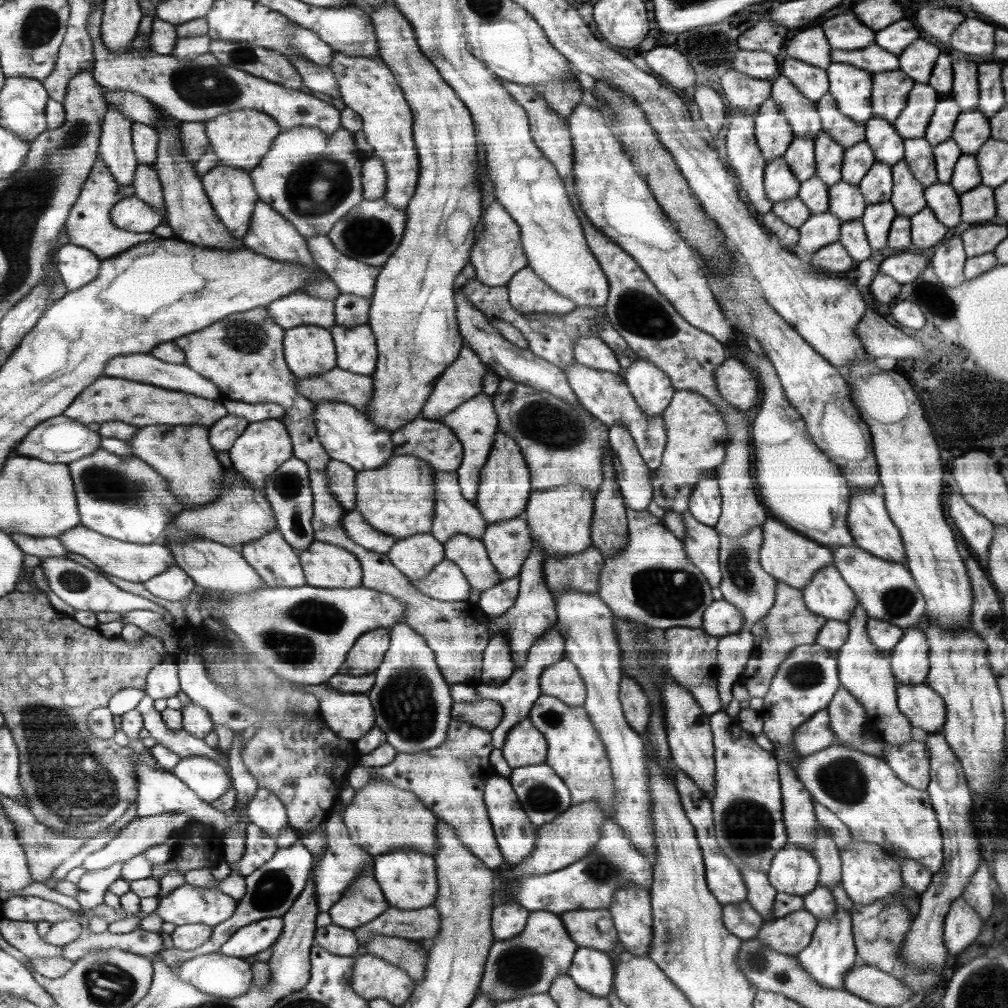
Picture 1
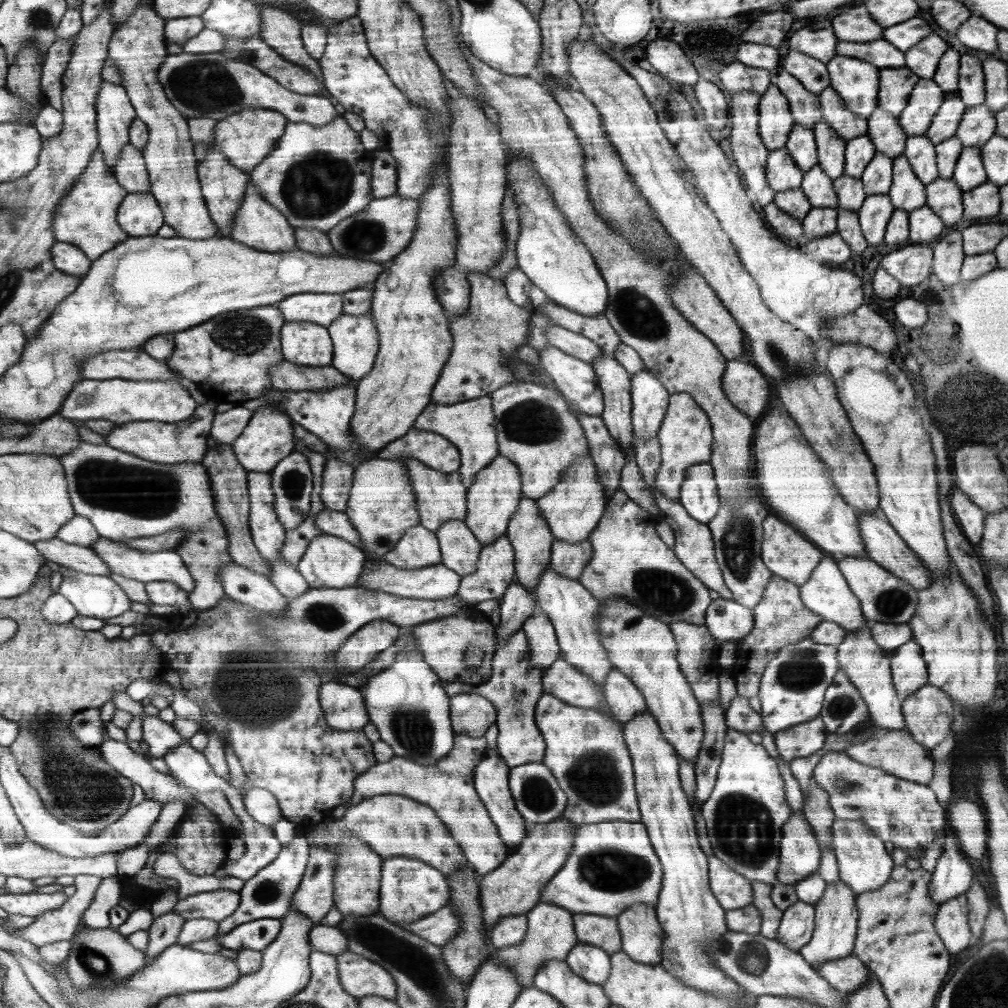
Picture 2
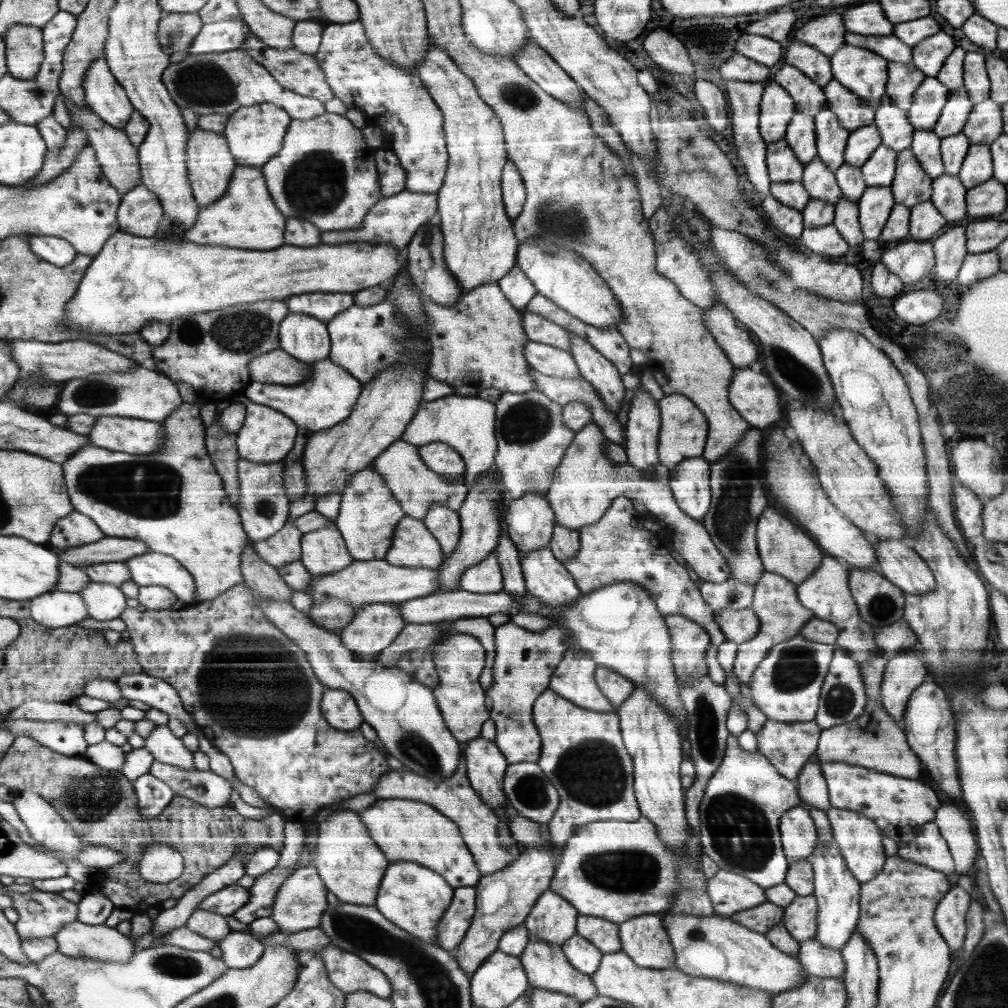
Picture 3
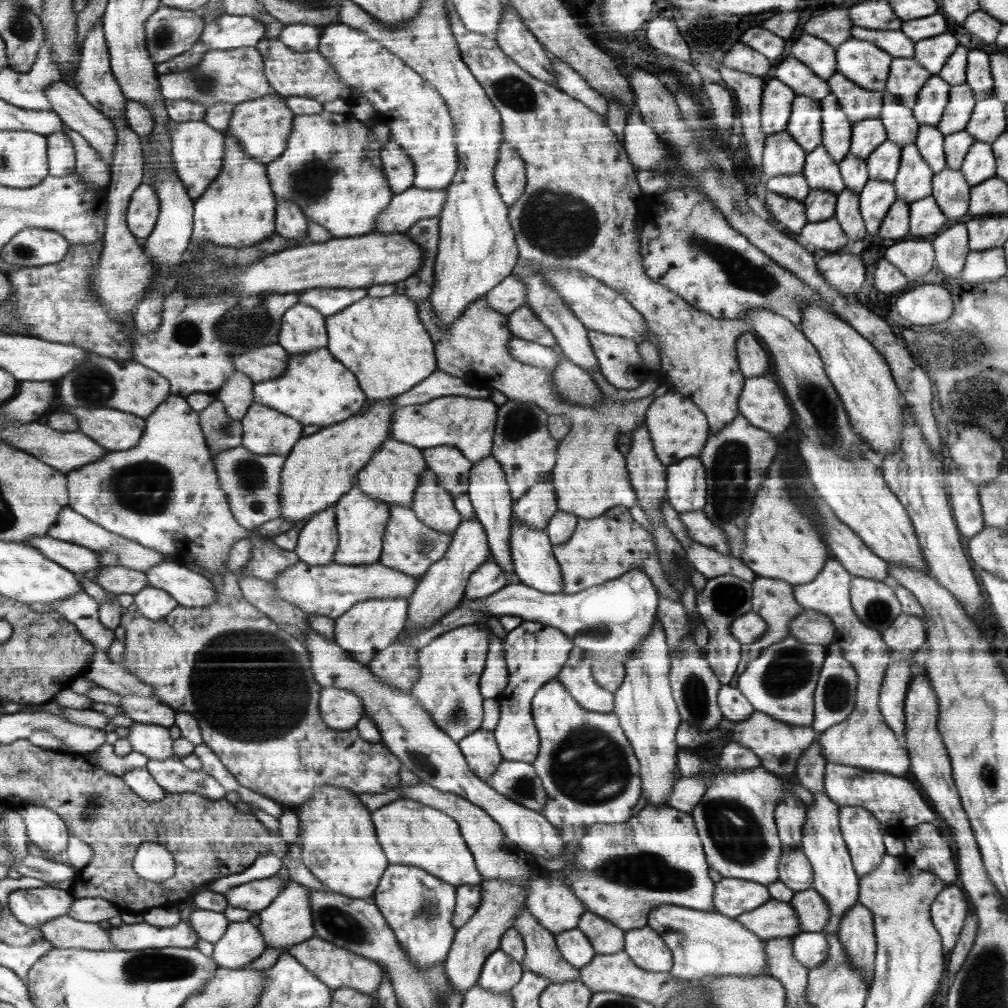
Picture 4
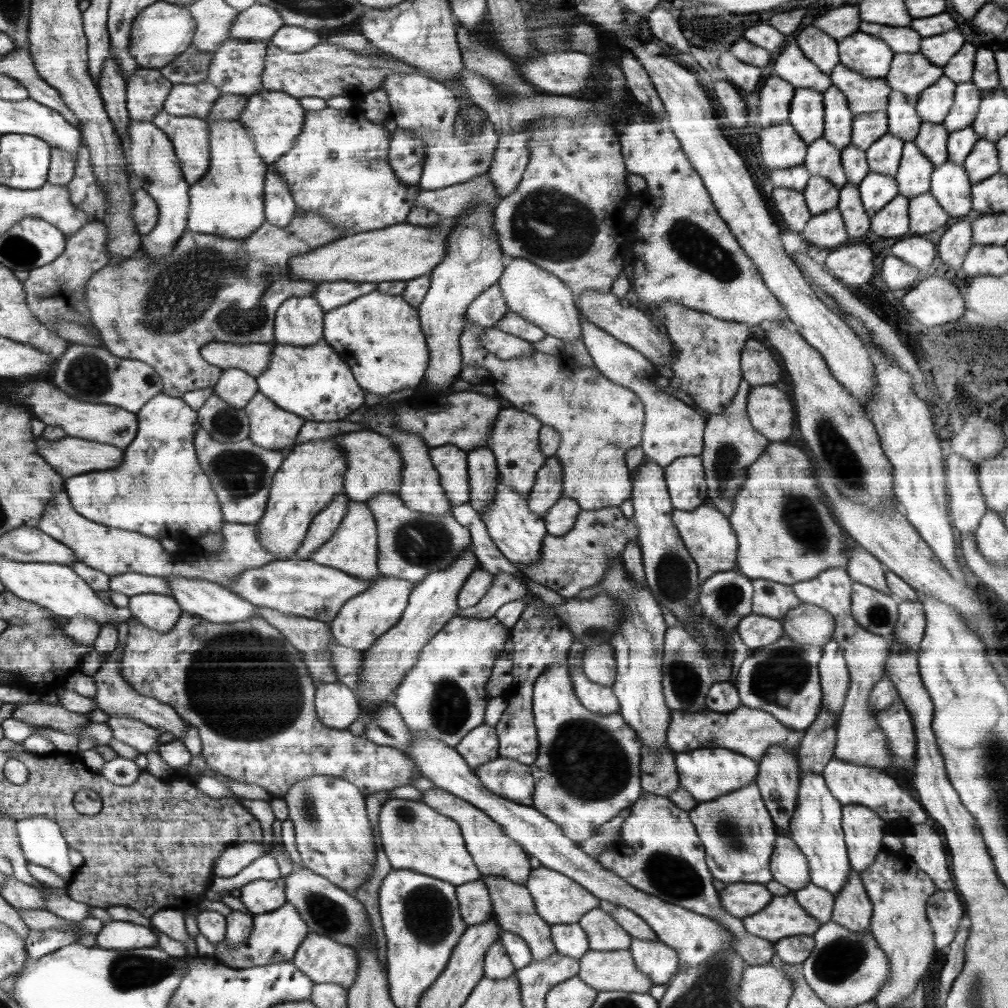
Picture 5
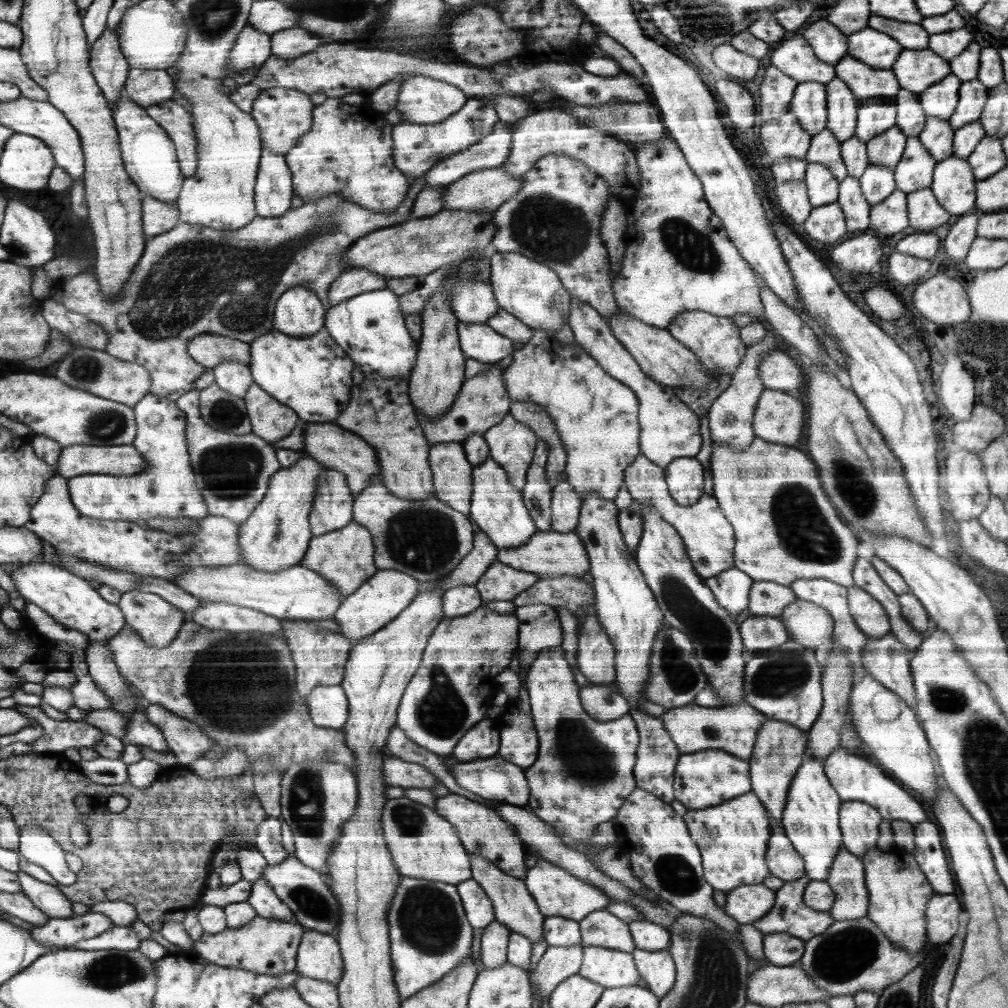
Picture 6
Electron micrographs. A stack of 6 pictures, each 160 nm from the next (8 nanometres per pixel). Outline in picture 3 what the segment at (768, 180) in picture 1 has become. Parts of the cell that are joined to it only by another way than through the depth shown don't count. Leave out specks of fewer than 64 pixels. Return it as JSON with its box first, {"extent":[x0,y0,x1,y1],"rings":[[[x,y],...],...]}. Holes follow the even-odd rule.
{"extent":[766,139,804,182],"rings":[[[784,139],[767,145],[766,158],[772,182],[803,180],[804,162]]]}

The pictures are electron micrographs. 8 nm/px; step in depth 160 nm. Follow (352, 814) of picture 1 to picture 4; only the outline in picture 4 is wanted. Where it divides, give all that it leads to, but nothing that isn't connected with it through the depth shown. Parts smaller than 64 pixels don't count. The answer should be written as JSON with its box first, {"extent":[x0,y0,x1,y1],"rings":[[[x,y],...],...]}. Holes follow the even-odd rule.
{"extent":[371,799,481,886],"rings":[[[396,799],[371,814],[375,830],[380,830],[380,847],[386,852],[388,862],[422,867],[423,870],[438,876],[443,882],[454,886],[481,884],[480,875],[475,863],[475,855],[467,846],[459,824],[435,807],[428,807],[416,799]]]}

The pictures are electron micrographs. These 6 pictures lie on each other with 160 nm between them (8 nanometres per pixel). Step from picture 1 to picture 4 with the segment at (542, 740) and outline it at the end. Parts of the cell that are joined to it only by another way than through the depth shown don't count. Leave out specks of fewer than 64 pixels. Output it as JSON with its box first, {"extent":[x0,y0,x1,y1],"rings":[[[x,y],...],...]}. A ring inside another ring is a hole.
{"extent":[493,621,574,763],"rings":[[[522,621],[514,630],[506,633],[502,645],[508,682],[506,688],[493,698],[500,706],[500,718],[494,728],[495,739],[506,760],[533,763],[539,756],[542,743],[534,723],[531,702],[535,694],[563,669],[574,650],[574,640],[559,628],[538,621]]]}

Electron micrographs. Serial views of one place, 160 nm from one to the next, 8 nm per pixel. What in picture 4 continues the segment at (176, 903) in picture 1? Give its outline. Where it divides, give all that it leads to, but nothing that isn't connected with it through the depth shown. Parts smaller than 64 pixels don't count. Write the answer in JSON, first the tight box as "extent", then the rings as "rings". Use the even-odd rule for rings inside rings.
{"extent":[222,878,289,912],"rings":[[[278,878],[254,880],[235,886],[222,895],[227,898],[227,904],[234,908],[259,912],[272,904],[272,901],[283,892],[288,882],[289,878],[286,880],[278,880]]]}

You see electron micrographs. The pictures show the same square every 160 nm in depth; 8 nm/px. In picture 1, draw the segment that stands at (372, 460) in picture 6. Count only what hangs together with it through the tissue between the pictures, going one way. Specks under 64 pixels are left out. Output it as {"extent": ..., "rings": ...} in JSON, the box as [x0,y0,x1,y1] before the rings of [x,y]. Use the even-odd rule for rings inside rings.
{"extent":[431,472,489,543],"rings":[[[437,472],[436,510],[431,534],[445,543],[455,534],[481,538],[489,528],[474,502],[464,498],[455,472]]]}

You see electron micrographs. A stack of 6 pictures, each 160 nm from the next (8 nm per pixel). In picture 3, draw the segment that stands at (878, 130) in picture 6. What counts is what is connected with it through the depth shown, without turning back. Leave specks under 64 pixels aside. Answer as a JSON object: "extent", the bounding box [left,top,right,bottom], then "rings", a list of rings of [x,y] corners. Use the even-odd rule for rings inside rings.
{"extent":[844,123,880,169],"rings":[[[874,123],[852,131],[844,151],[845,163],[860,169],[880,145],[880,132]]]}

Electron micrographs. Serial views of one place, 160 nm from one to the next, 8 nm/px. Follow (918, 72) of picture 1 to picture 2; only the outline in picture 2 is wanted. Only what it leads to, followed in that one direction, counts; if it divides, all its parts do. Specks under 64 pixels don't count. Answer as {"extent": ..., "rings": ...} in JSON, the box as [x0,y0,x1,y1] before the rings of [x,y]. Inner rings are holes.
{"extent":[906,34,948,79],"rings":[[[932,34],[906,52],[906,67],[920,79],[931,79],[942,54],[948,49],[948,44],[940,36]]]}

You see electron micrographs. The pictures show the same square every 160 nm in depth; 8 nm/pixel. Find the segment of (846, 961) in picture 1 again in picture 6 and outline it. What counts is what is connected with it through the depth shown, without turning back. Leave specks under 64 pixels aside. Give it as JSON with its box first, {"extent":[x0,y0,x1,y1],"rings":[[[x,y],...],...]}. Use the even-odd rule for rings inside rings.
{"extent":[784,756,842,881],"rings":[[[807,756],[804,770],[796,775],[796,786],[792,786],[792,798],[787,798],[788,810],[784,810],[784,830],[792,847],[804,861],[805,874],[811,881],[826,881],[832,862],[842,848],[842,832],[839,828],[839,811],[842,799],[824,772],[823,760]]]}

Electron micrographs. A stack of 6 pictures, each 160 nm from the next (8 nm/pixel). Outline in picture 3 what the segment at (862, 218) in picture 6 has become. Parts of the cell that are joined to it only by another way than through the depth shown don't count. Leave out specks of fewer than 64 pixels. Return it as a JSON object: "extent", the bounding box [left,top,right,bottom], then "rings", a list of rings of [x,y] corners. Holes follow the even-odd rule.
{"extent":[833,198,865,246],"rings":[[[842,198],[834,205],[833,225],[838,229],[838,232],[844,237],[849,246],[860,245],[865,238],[859,223],[857,203]]]}

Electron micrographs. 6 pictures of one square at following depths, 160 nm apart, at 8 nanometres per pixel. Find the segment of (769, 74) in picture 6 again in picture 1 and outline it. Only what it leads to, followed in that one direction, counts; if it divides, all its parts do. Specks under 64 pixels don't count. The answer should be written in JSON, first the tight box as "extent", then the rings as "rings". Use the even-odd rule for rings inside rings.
{"extent":[754,97,795,163],"rings":[[[772,97],[765,100],[755,114],[754,120],[754,136],[763,159],[769,163],[782,157],[787,152],[787,149],[790,148],[795,136],[791,130],[791,123],[788,122],[786,115],[780,110],[779,103]]]}

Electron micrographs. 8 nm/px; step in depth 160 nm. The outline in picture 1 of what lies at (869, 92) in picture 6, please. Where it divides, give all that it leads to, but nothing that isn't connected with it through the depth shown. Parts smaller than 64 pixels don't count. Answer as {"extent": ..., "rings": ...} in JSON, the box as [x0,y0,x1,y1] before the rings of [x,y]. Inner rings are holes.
{"extent":[817,92,865,146],"rings":[[[828,92],[817,103],[821,118],[822,132],[832,137],[840,146],[851,146],[865,140],[865,123],[853,121],[842,114]]]}

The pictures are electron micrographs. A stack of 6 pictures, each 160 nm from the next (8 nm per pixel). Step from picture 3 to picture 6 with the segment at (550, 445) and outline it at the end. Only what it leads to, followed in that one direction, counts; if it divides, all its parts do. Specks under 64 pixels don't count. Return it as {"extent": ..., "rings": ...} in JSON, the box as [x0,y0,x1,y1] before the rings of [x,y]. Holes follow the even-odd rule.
{"extent":[483,413,538,490],"rings":[[[509,413],[483,437],[489,446],[489,456],[507,472],[510,482],[522,490],[538,448],[535,431]]]}

